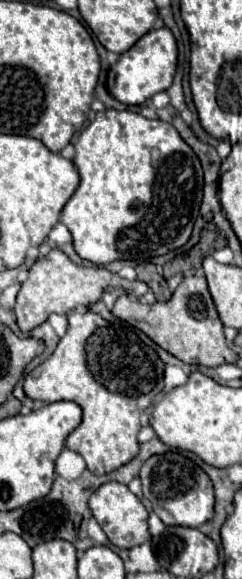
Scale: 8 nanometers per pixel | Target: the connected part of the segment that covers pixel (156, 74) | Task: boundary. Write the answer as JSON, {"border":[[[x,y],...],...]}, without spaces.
{"border":[[[166,26],[158,30],[150,30],[128,52],[120,54],[114,66],[110,66],[106,80],[108,92],[122,104],[140,106],[146,100],[150,100],[154,94],[170,88],[176,72],[176,60],[178,60],[178,48],[172,32]]]}

